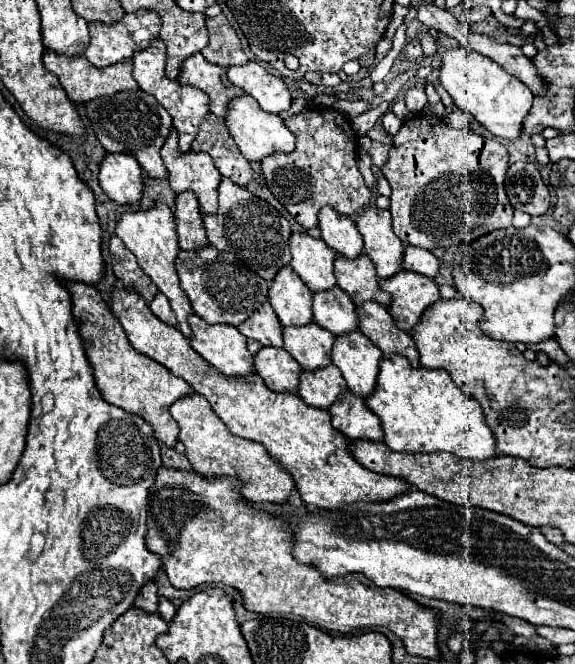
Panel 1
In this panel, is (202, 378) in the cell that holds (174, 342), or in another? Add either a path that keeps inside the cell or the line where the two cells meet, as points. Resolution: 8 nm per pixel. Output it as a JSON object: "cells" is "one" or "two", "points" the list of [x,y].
{"cells":"one","points":[[201,372]]}

